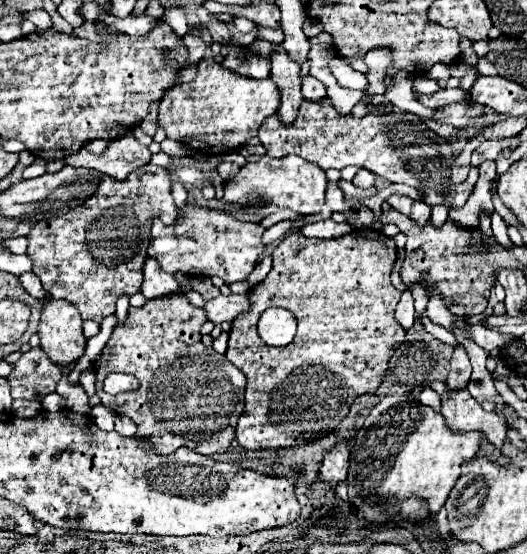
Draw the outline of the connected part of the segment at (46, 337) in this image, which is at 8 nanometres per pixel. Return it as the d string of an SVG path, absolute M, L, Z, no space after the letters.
M45 297L41 307L41 321L39 321L39 337L41 349L57 363L65 365L83 355L87 339L81 333L83 319L79 309L65 301Z

